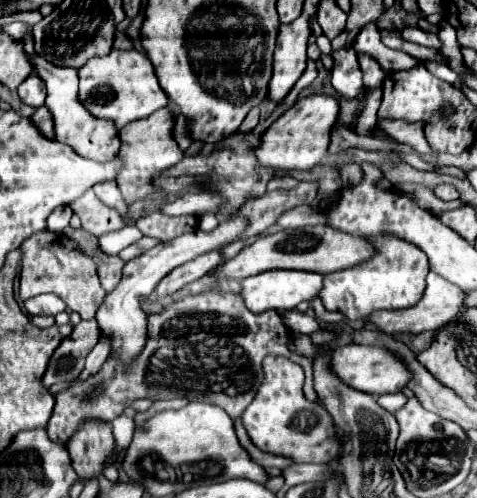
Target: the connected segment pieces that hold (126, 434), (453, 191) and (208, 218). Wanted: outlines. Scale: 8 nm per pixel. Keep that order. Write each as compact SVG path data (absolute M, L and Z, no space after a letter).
M119 416L119 418L113 420L113 426L115 426L113 436L117 438L117 446L127 448L131 444L134 434L133 420L125 418L125 416Z
M439 184L439 186L433 188L433 192L441 200L457 200L457 196L459 196L459 192L453 184Z
M203 212L203 214L199 214L199 228L201 228L201 230L209 232L209 230L213 230L217 224L219 224L219 220L217 220L217 216L215 216L213 212Z

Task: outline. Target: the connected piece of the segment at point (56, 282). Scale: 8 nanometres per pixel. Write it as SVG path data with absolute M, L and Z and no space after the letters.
M43 230L27 238L19 250L21 250L21 288L19 288L21 300L53 292L59 298L63 298L69 310L79 312L83 320L95 318L99 304L103 304L105 300L105 290L99 284L93 260L85 256L71 238Z

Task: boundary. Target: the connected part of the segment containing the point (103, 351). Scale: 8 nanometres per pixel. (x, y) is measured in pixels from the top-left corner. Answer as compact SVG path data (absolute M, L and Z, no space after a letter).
M103 336L103 340L89 352L89 356L91 356L91 360L85 364L85 370L81 372L79 380L87 380L87 376L93 376L95 372L99 372L99 368L103 366L103 362L109 356L109 338Z

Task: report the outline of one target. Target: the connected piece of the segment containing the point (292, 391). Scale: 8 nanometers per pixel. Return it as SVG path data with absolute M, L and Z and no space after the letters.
M279 356L263 360L265 380L257 390L255 400L243 414L243 424L253 444L265 452L293 458L295 462L331 462L341 452L335 424L327 408L311 402L301 390L301 366Z

